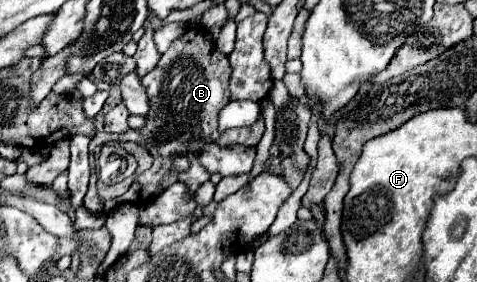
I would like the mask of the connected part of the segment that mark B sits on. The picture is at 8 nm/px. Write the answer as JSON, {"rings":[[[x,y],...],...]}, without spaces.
{"rings":[[[189,25],[185,29],[183,35],[179,35],[171,47],[161,55],[157,67],[147,73],[141,83],[147,91],[147,97],[149,101],[155,101],[155,109],[149,111],[149,115],[145,117],[145,125],[139,129],[139,131],[133,131],[129,129],[125,134],[112,134],[112,141],[115,143],[119,142],[128,142],[135,141],[139,145],[149,145],[153,143],[159,153],[153,153],[153,155],[159,155],[159,157],[171,157],[171,155],[185,155],[189,159],[189,169],[187,171],[181,171],[177,181],[185,183],[187,187],[187,195],[191,195],[201,183],[209,181],[209,171],[197,161],[197,153],[199,153],[199,145],[195,143],[219,143],[223,147],[231,147],[231,145],[257,145],[263,137],[263,131],[265,131],[265,123],[263,123],[263,117],[261,121],[257,121],[257,125],[251,125],[251,127],[241,127],[241,129],[231,129],[229,133],[225,135],[219,135],[217,131],[217,115],[219,111],[231,101],[231,93],[229,93],[229,73],[231,73],[231,67],[229,67],[229,59],[227,55],[223,55],[215,43],[207,41],[207,31],[205,27],[199,27],[199,25]]]}

